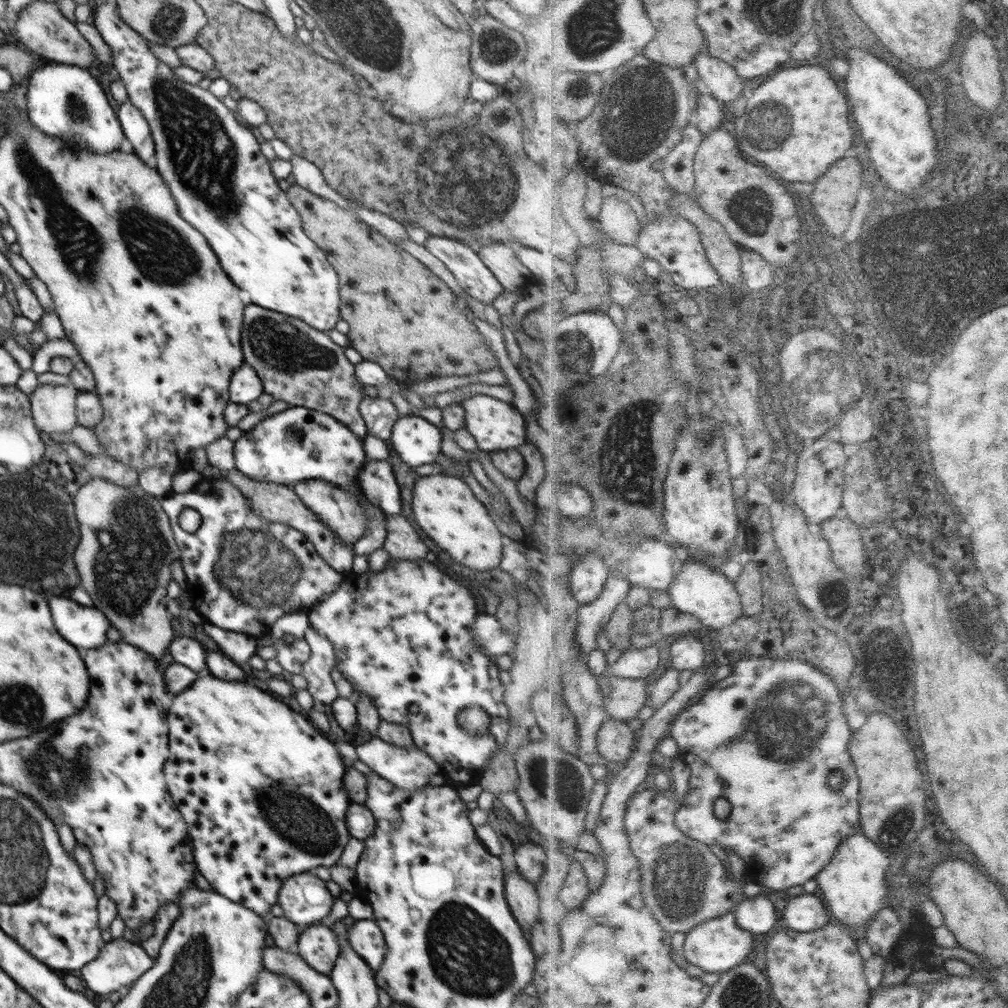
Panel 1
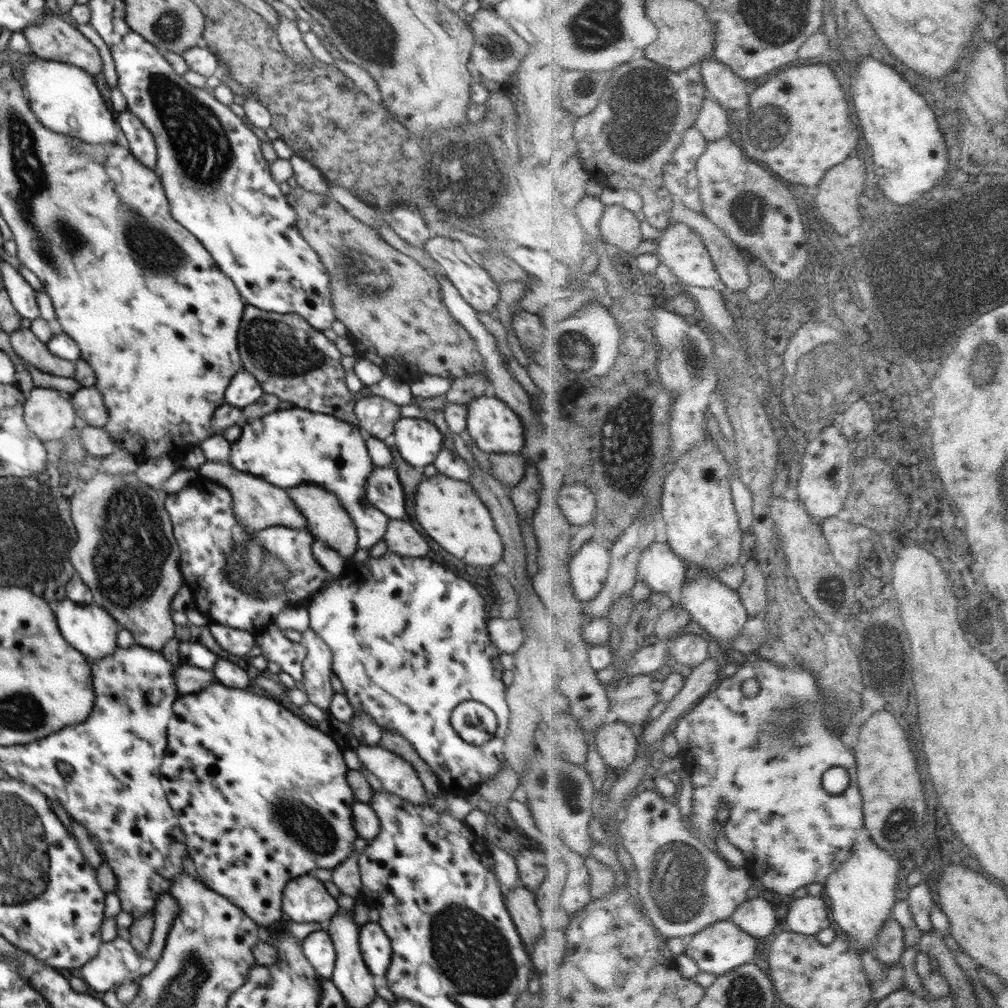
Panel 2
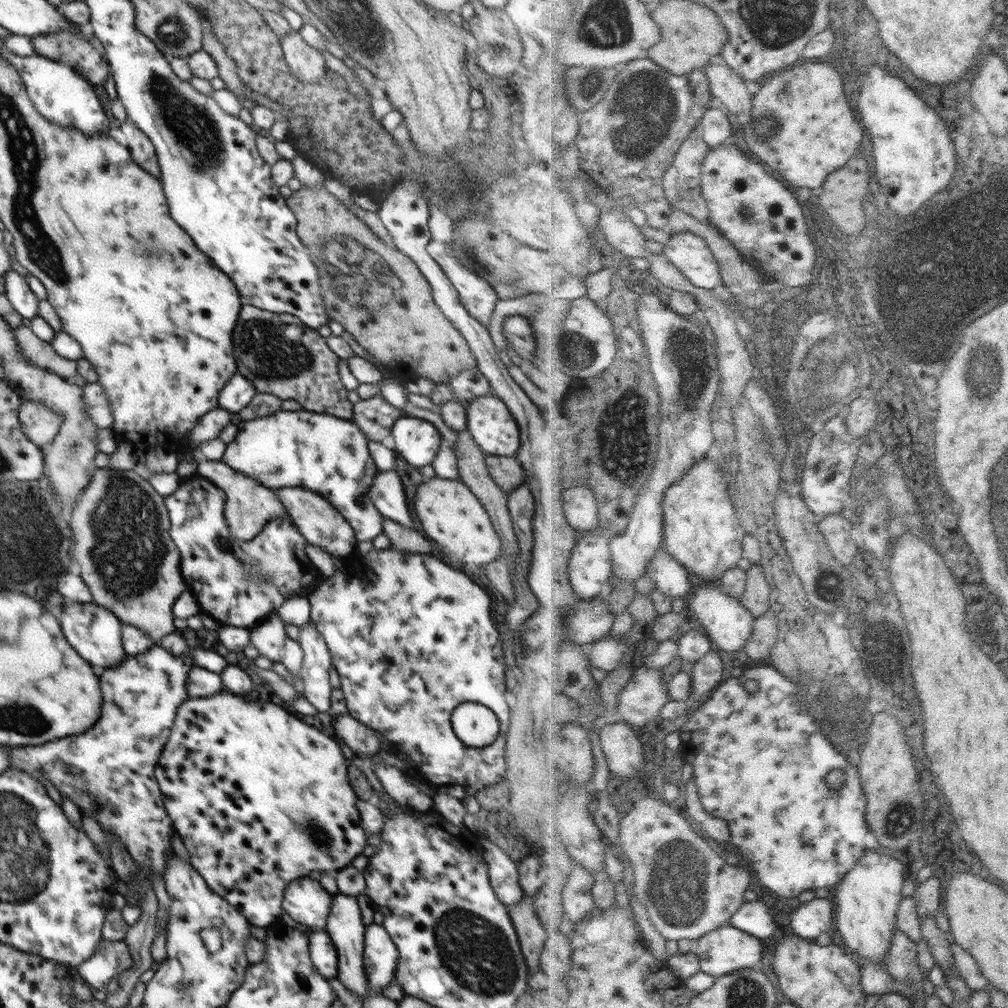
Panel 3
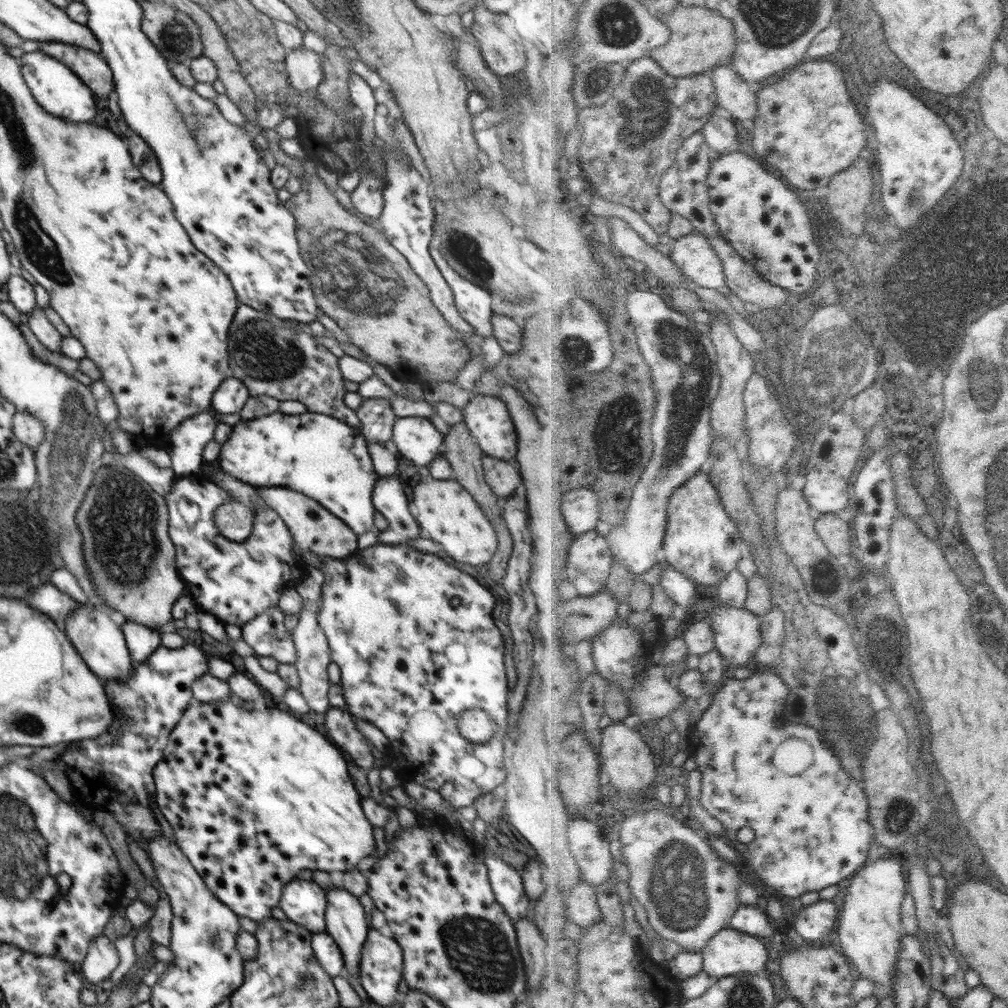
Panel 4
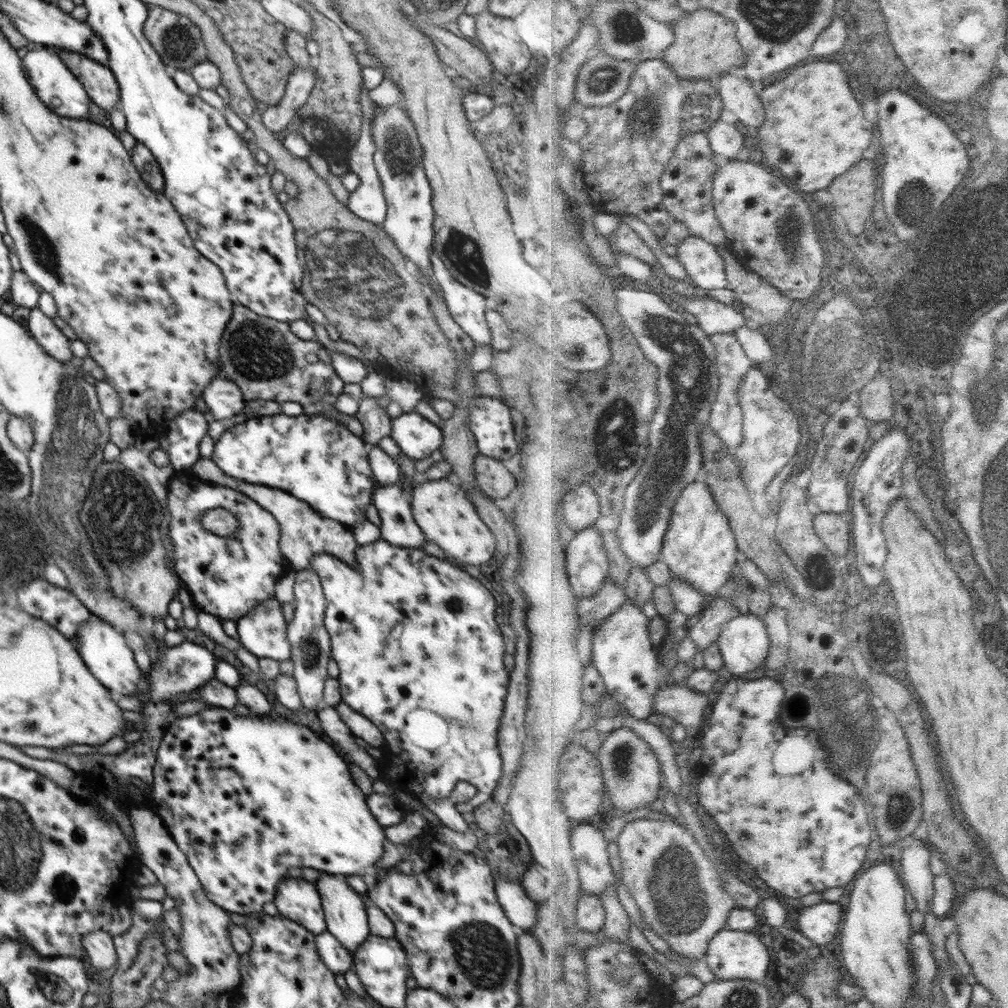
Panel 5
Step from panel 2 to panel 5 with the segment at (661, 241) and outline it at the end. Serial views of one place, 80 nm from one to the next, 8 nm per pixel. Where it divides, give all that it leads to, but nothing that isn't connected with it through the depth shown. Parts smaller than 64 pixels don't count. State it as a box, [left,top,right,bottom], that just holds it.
[678,235,731,290]

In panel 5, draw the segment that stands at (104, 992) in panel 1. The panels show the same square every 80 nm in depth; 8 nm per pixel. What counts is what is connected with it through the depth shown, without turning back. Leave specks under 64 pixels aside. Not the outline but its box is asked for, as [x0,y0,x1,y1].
[82,928,117,976]

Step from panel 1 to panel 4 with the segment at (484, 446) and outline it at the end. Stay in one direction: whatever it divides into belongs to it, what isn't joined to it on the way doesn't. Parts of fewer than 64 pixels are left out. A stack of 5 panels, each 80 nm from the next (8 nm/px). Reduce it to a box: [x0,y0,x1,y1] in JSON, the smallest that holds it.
[462,394,518,461]

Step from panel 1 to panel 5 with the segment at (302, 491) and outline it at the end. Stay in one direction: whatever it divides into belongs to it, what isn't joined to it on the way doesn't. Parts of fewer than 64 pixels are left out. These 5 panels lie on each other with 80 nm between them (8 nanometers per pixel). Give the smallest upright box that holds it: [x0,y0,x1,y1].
[190,457,358,572]

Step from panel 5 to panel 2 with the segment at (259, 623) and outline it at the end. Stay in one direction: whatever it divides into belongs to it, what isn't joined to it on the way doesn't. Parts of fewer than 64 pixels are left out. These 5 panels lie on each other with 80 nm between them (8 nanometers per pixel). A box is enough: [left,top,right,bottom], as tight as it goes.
[254,622,307,681]

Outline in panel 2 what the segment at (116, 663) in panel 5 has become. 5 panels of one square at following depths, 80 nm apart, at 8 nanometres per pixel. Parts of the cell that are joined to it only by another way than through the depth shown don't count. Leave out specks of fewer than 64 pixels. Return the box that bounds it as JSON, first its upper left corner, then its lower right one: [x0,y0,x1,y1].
[55,599,122,661]

